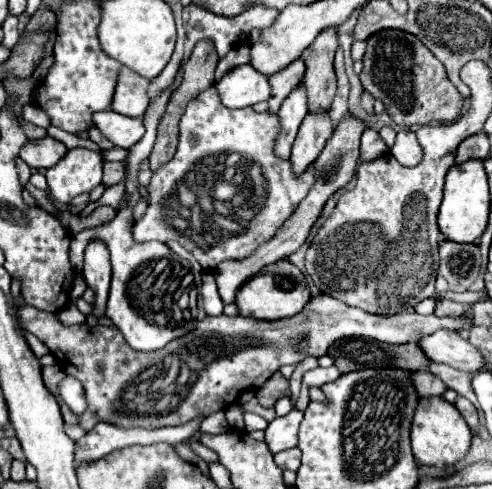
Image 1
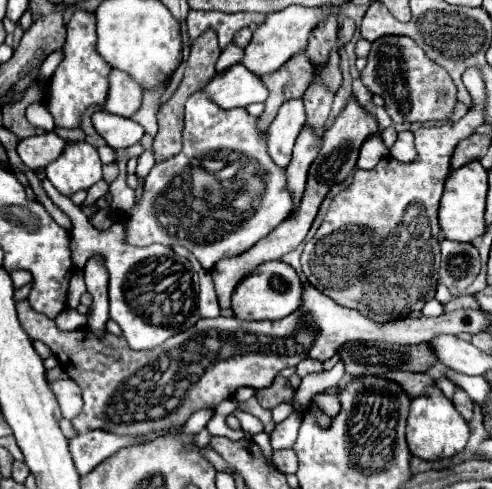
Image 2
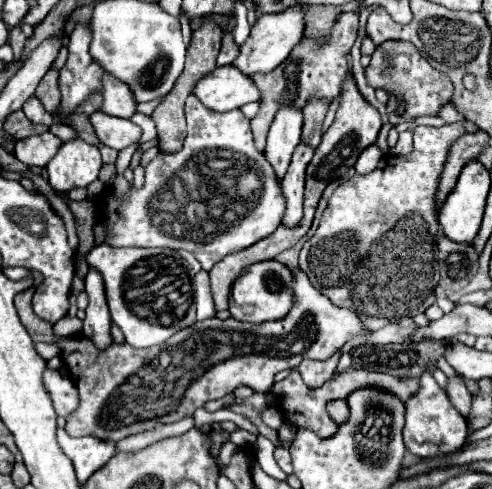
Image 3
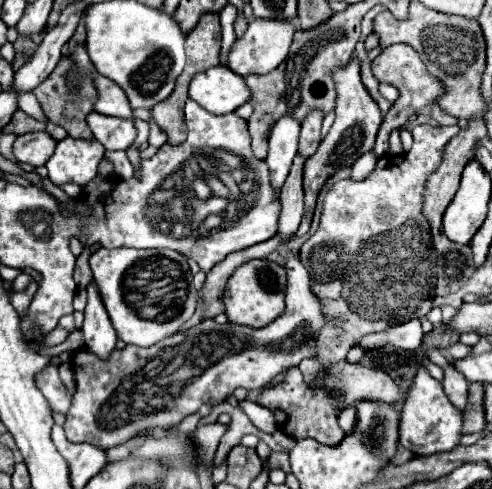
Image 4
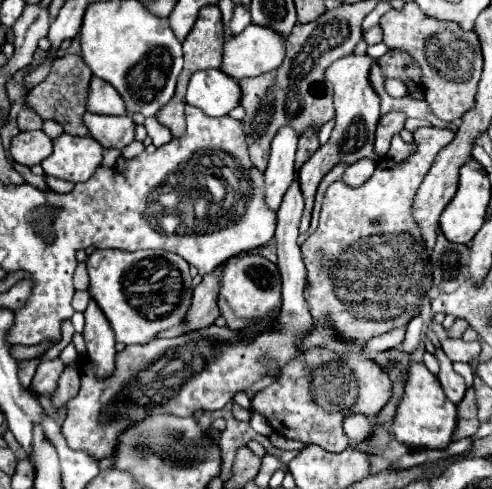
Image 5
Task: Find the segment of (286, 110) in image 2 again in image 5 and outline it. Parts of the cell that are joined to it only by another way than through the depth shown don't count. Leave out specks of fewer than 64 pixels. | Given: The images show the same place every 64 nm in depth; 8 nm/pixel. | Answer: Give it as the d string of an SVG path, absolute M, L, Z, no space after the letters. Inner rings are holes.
M282 128L272 140L272 154L268 168L264 172L266 184L266 204L270 210L278 212L286 190L294 180L294 154L296 154L298 136L292 128Z

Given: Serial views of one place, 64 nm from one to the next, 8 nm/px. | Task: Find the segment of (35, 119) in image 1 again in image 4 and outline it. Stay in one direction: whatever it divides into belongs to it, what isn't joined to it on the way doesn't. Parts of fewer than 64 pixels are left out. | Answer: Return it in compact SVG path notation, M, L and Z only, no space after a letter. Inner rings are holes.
M22 92L18 98L20 98L20 100L18 100L18 108L20 108L20 110L24 110L28 116L32 116L32 118L36 118L36 120L48 122L48 120L44 118L44 112L42 112L36 96L34 96L32 92Z

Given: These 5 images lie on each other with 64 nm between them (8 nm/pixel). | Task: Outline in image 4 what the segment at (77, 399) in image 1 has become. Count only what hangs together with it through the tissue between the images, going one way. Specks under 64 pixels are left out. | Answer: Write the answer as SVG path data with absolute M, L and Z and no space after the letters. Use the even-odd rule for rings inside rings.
M48 364L44 370L40 370L34 376L34 382L38 386L38 390L44 394L44 398L48 400L48 404L52 406L52 410L66 414L70 408L70 400L72 394L68 394L68 390L64 388L62 380L58 378L58 366L56 364Z

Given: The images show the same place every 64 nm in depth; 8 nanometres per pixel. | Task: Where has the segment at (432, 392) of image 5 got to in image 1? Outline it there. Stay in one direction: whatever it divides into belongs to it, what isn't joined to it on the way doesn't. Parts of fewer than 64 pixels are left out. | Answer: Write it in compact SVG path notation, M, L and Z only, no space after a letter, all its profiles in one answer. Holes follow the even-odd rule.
M428 396L428 398L420 398L420 402L416 406L416 414L414 414L412 426L410 426L410 440L412 440L414 458L420 464L444 468L444 466L450 466L450 464L462 460L468 454L468 448L472 442L472 432L468 428L468 424L464 422L464 418L460 416L460 412L456 412L454 404L450 404L442 396Z

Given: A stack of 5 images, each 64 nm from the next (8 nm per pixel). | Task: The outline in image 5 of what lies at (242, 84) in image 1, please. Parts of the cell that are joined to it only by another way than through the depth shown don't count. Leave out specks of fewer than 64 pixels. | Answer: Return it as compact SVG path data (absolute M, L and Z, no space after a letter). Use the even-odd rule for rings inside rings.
M200 70L190 78L186 102L190 106L200 108L206 116L214 116L214 118L226 116L232 108L236 108L240 104L240 86L236 80L232 80L230 76L224 76L224 72L220 72L220 70Z

